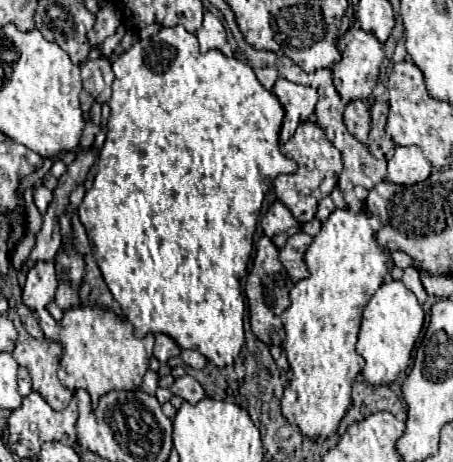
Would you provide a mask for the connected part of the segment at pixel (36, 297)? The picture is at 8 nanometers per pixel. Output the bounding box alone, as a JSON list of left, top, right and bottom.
[22,261,58,311]

